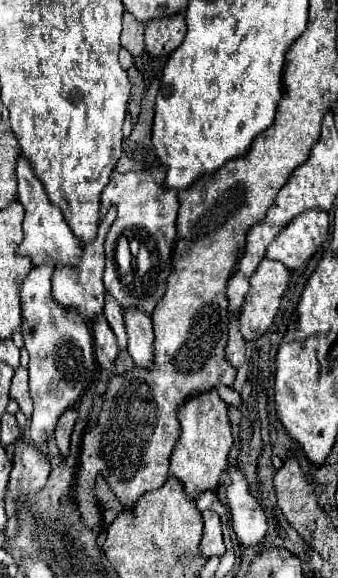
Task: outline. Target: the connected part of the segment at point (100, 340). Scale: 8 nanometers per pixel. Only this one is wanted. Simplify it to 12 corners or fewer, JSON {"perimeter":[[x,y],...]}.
{"perimeter":[[102,316],[94,322],[94,350],[102,368],[118,354],[114,332]]}

